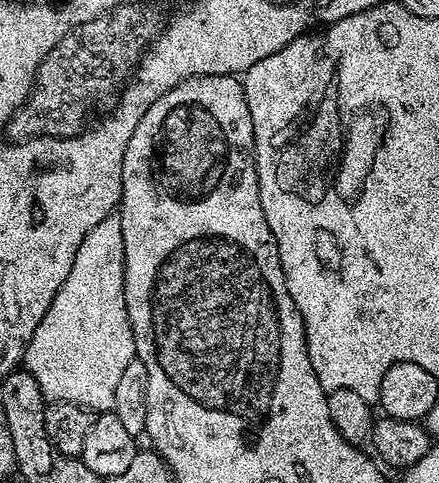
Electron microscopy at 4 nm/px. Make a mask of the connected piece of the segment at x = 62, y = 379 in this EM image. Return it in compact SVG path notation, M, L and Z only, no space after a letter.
M112 214L104 218L88 234L84 234L84 242L80 242L80 250L76 250L76 262L72 262L72 271L60 286L56 298L52 298L52 306L48 306L48 314L36 326L36 334L32 334L32 342L28 342L24 357L24 368L36 378L36 386L40 386L43 396L50 402L68 402L81 408L89 408L91 413L101 414L114 410L116 385L120 382L120 374L130 360L135 359L134 335L128 322L128 310L124 302L124 238L122 237L122 217Z

